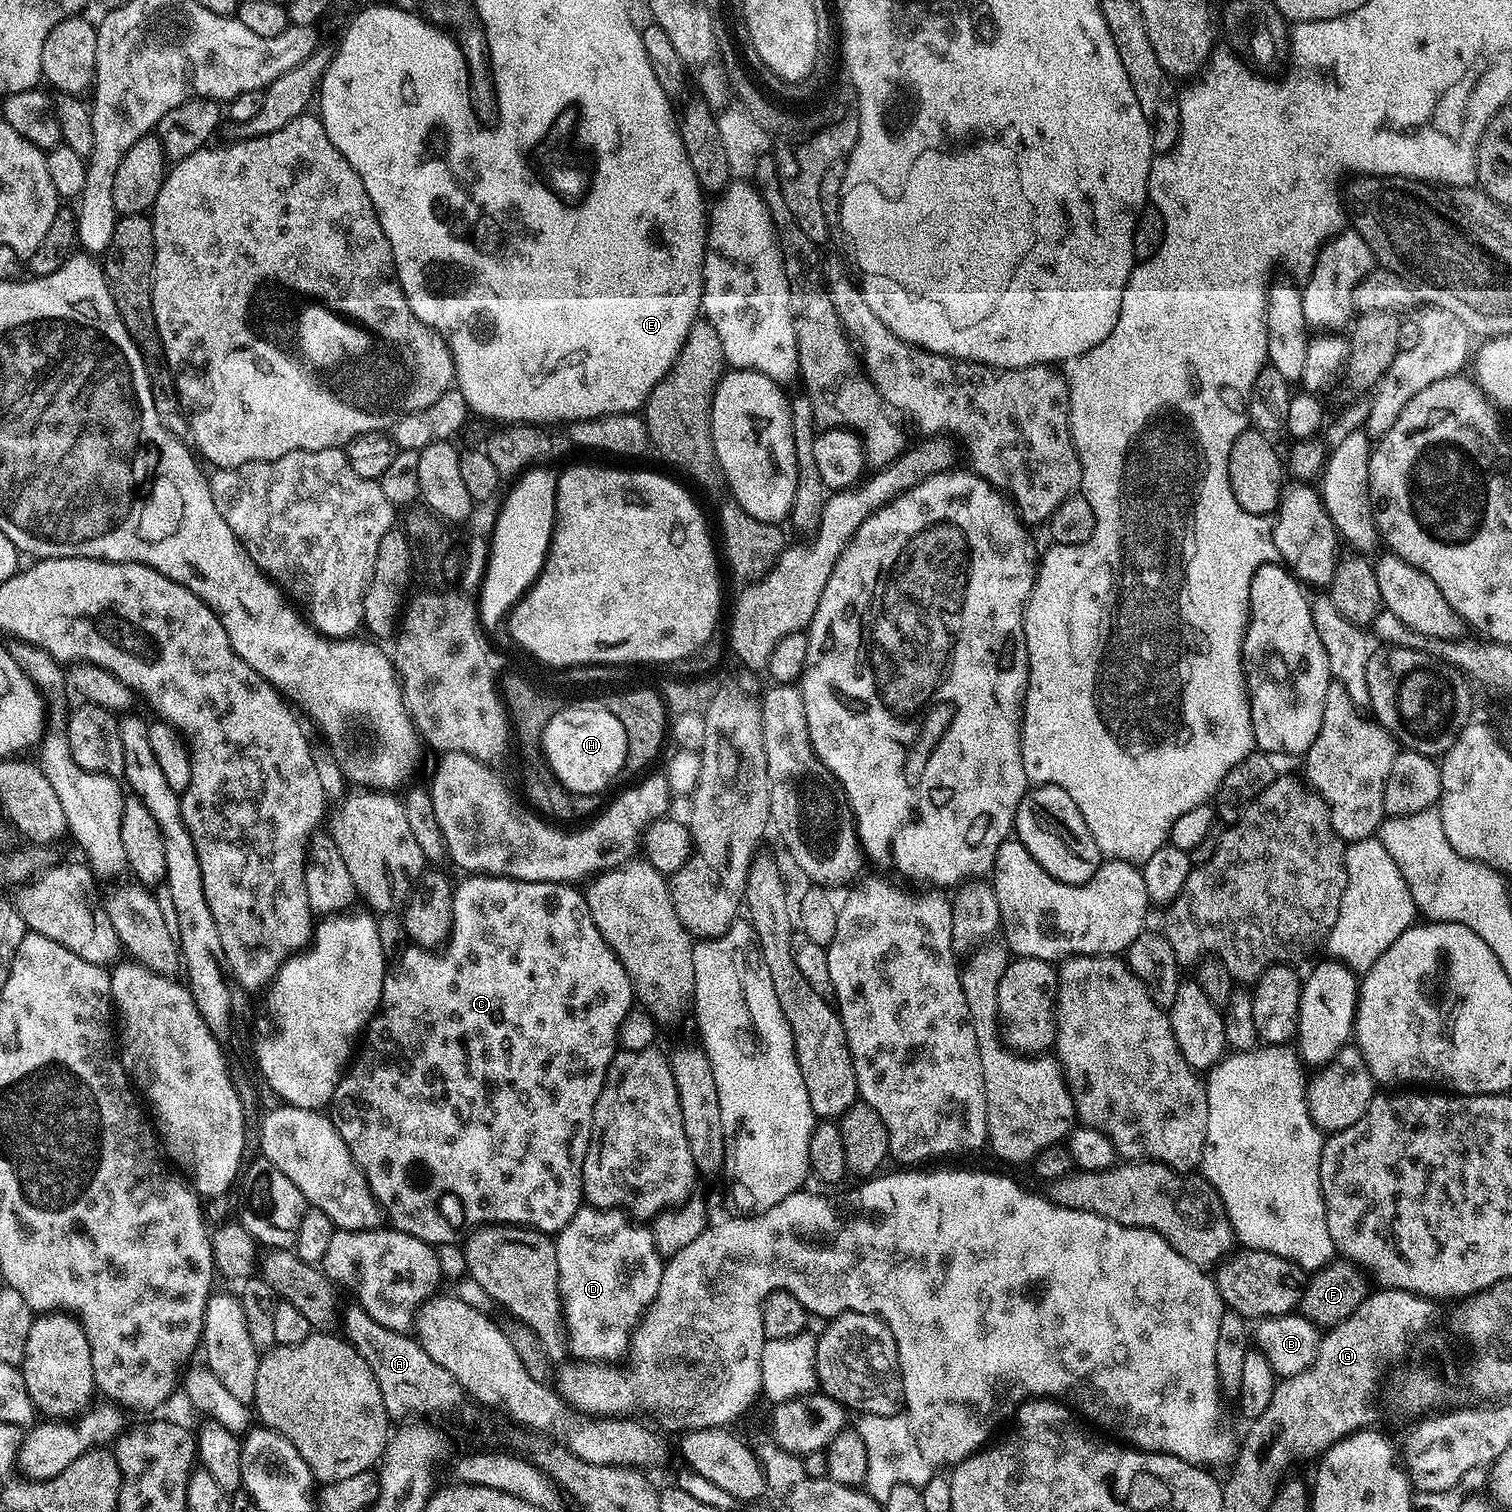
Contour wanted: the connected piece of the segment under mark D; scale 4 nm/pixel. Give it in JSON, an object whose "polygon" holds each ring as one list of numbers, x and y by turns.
{"polygon":[[582,1206,570,1218,570,1222,555,1237,556,1253,560,1259,560,1301,564,1307,564,1325,568,1327,568,1340,570,1352,573,1357,579,1358,584,1362,616,1362,623,1352,629,1351,632,1342,632,1333,640,1325,644,1313,654,1302,658,1290,662,1286,662,1274,664,1273,665,1257,660,1256,658,1247,655,1246,654,1234,647,1223,637,1222,627,1211,618,1208,594,1208]]}

